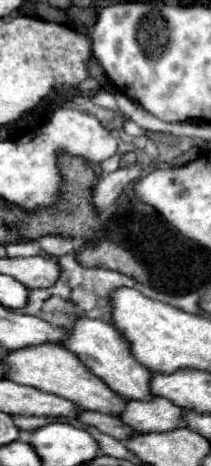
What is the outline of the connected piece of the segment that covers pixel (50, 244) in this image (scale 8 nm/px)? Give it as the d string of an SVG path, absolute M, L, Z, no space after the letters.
M46 236L46 238L40 238L38 244L42 246L42 250L50 256L64 256L72 250L74 246L74 240L70 238L60 238L60 236Z

